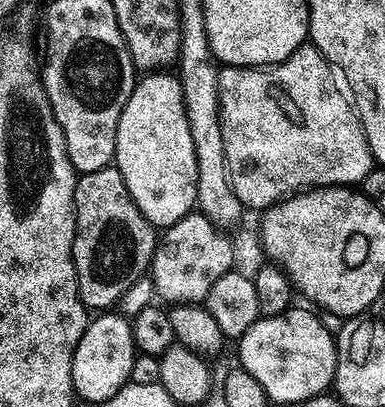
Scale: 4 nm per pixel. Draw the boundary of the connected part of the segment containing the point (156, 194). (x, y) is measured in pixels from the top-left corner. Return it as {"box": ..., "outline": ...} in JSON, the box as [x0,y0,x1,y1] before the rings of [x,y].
{"box":[113,72,197,228],"outline":[[[149,72],[142,78],[119,116],[113,156],[139,212],[154,228],[164,228],[194,213],[197,205],[195,144],[191,144],[191,128],[187,128],[180,77]]]}

